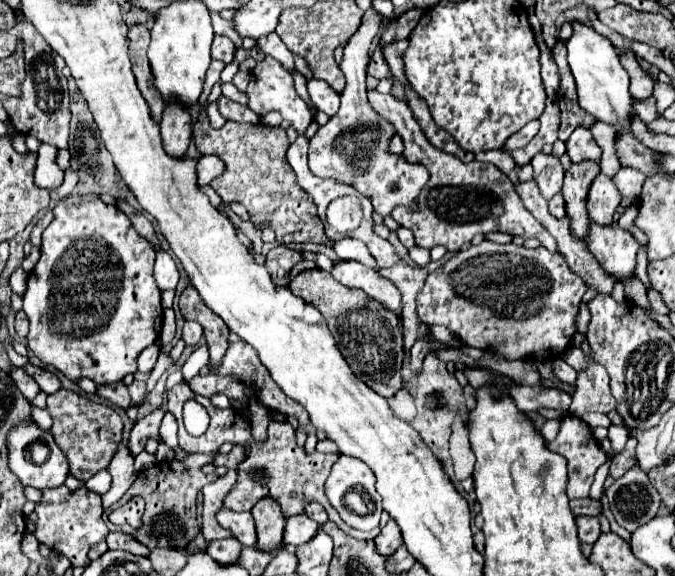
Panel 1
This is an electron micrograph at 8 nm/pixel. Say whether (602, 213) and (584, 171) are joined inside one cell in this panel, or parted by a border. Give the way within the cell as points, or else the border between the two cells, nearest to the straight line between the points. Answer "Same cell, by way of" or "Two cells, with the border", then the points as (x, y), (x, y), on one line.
Two cells, with the border (591, 221), (590, 217), (587, 215), (586, 210), (587, 189), (589, 189), (591, 181), (594, 180), (594, 178), (601, 171)

